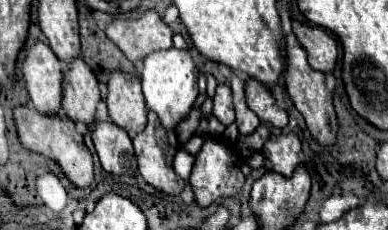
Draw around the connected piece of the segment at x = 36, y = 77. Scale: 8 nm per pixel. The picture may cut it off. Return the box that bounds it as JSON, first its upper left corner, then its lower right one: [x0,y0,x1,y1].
[21,41,63,113]

